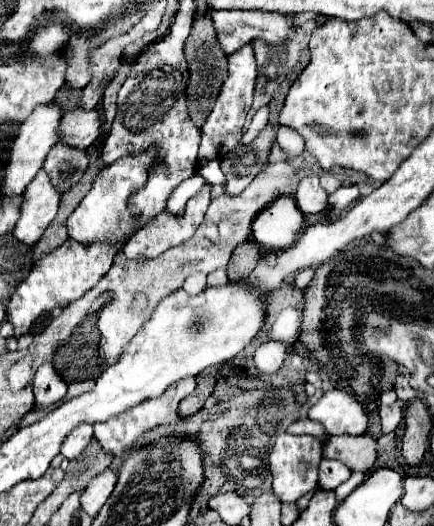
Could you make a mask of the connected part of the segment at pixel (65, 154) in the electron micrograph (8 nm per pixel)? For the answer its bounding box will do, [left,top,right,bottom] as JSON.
[45,143,89,189]

